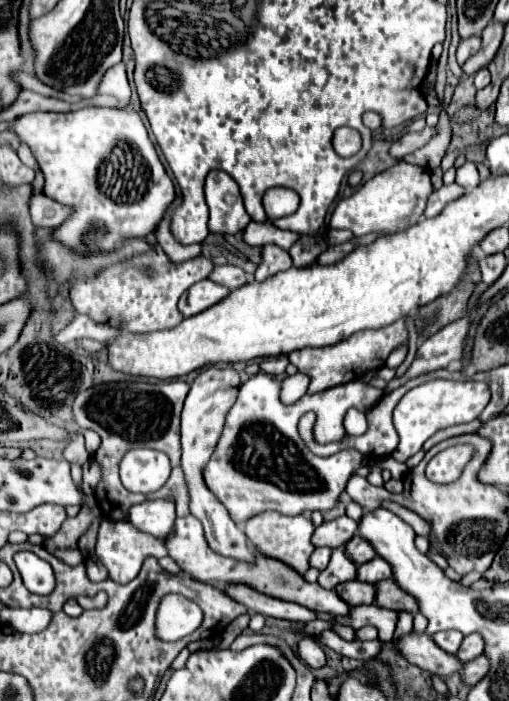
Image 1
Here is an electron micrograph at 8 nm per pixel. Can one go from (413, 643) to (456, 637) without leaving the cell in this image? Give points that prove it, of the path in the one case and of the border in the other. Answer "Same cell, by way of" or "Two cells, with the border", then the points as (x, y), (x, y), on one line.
Two cells, with the border (432, 637), (432, 640), (434, 640), (434, 642), (440, 648), (442, 648), (442, 650), (450, 652), (450, 654), (456, 655)

